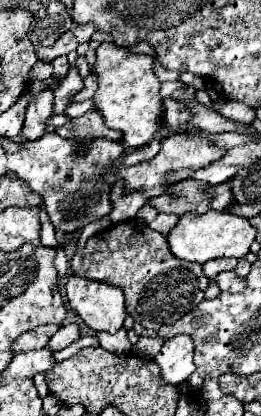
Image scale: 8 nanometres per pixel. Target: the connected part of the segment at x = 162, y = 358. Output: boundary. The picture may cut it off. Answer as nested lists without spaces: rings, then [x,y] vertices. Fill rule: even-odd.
[[[188,335],[168,339],[154,361],[160,365],[160,379],[168,385],[184,383],[194,371],[194,345]]]

